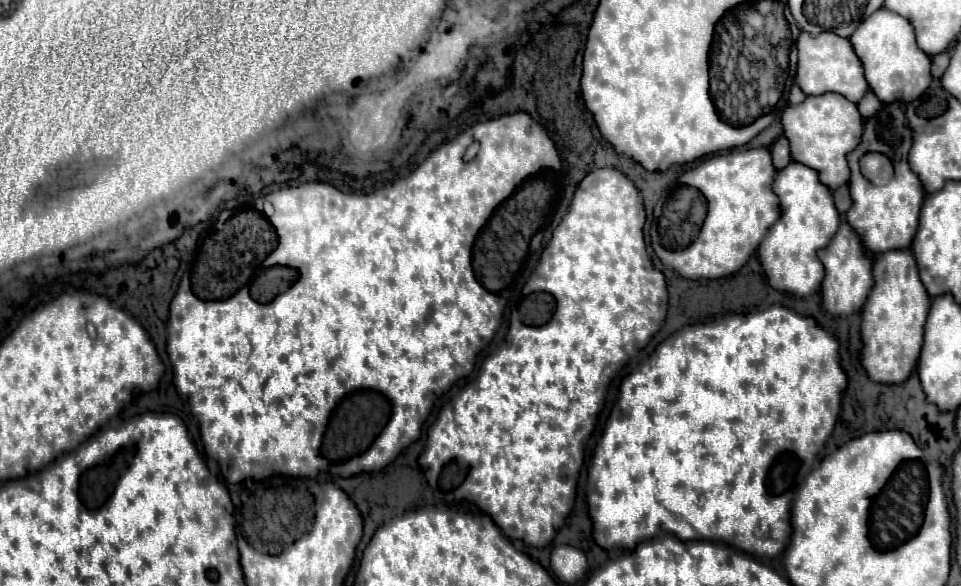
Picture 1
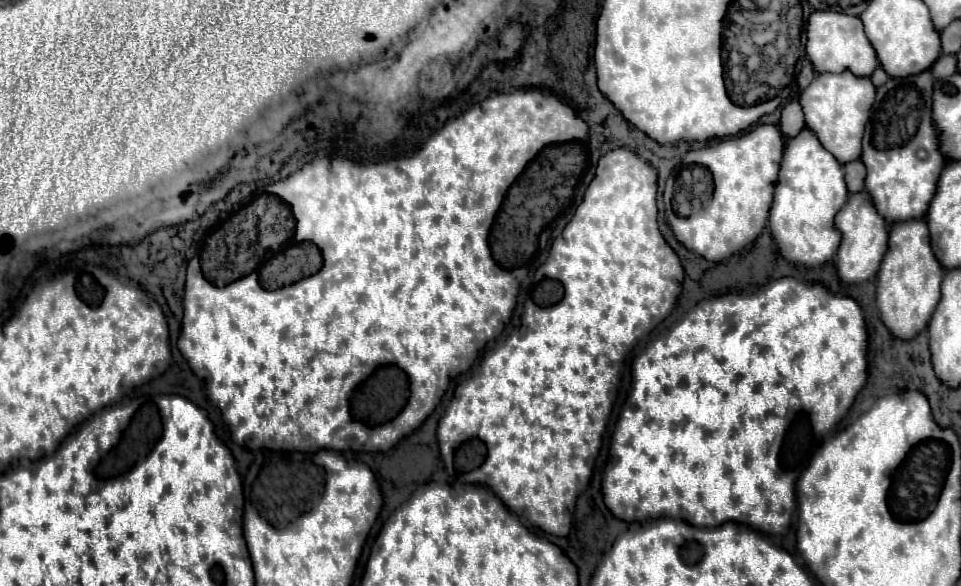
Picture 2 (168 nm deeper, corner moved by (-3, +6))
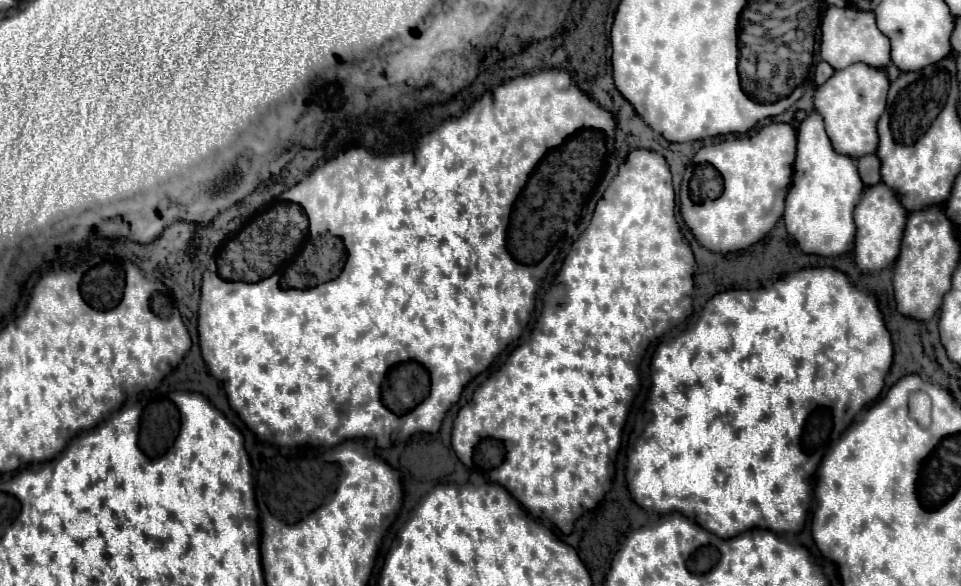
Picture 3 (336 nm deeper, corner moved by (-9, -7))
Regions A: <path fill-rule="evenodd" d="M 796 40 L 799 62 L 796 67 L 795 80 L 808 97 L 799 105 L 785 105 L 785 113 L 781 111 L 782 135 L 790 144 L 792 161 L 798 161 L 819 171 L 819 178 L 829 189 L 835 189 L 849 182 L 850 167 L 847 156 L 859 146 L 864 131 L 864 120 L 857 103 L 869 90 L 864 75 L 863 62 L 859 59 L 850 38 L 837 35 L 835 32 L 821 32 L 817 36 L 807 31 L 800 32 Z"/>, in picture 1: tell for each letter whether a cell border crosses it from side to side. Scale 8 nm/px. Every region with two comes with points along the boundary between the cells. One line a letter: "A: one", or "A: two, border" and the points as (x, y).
A: two, border (808, 95), (833, 91), (839, 92), (848, 100), (856, 103)

